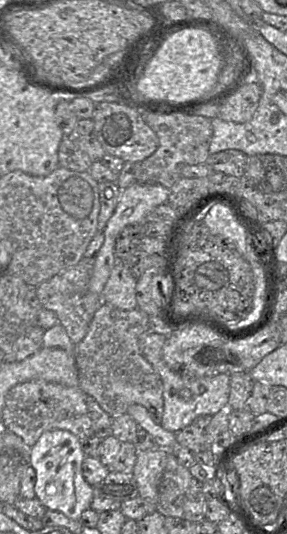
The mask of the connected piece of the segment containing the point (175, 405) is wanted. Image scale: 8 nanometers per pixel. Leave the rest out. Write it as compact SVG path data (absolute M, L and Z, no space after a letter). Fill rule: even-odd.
M149 331L139 340L139 348L144 358L153 366L163 384L164 412L160 425L167 431L177 433L193 424L201 415L214 416L228 408L230 375L218 374L209 377L182 376L167 366L162 357L165 335Z

